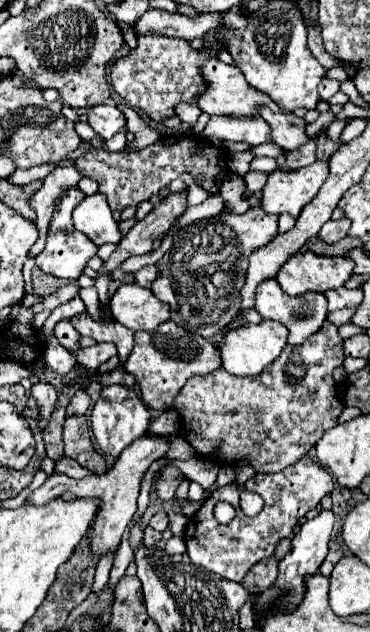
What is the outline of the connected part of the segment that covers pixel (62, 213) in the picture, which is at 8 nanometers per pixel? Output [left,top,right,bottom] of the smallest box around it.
[36,186,98,280]

